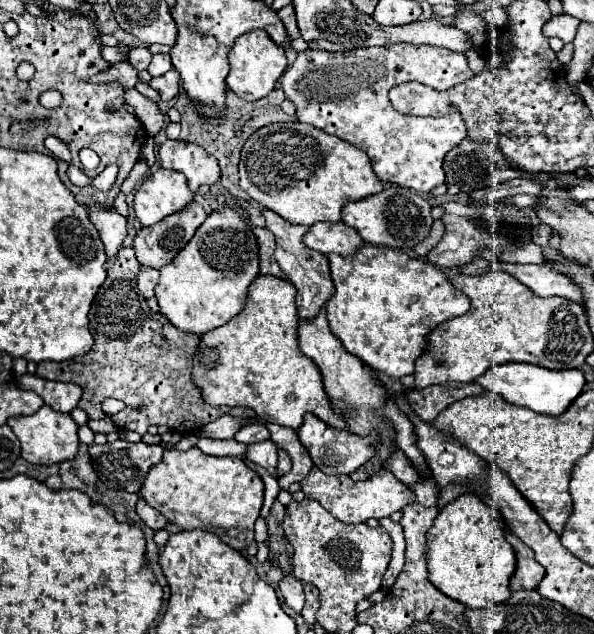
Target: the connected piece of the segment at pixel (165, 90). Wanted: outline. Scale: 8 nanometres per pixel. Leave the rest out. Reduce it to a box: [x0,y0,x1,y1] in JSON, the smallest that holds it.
[150,70,180,100]

